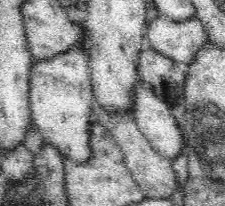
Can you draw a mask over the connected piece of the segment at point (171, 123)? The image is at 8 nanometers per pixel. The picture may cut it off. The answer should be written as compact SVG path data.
M145 82L135 84L132 118L147 138L149 145L160 155L172 160L185 149L183 132L175 121L171 105L160 99Z

